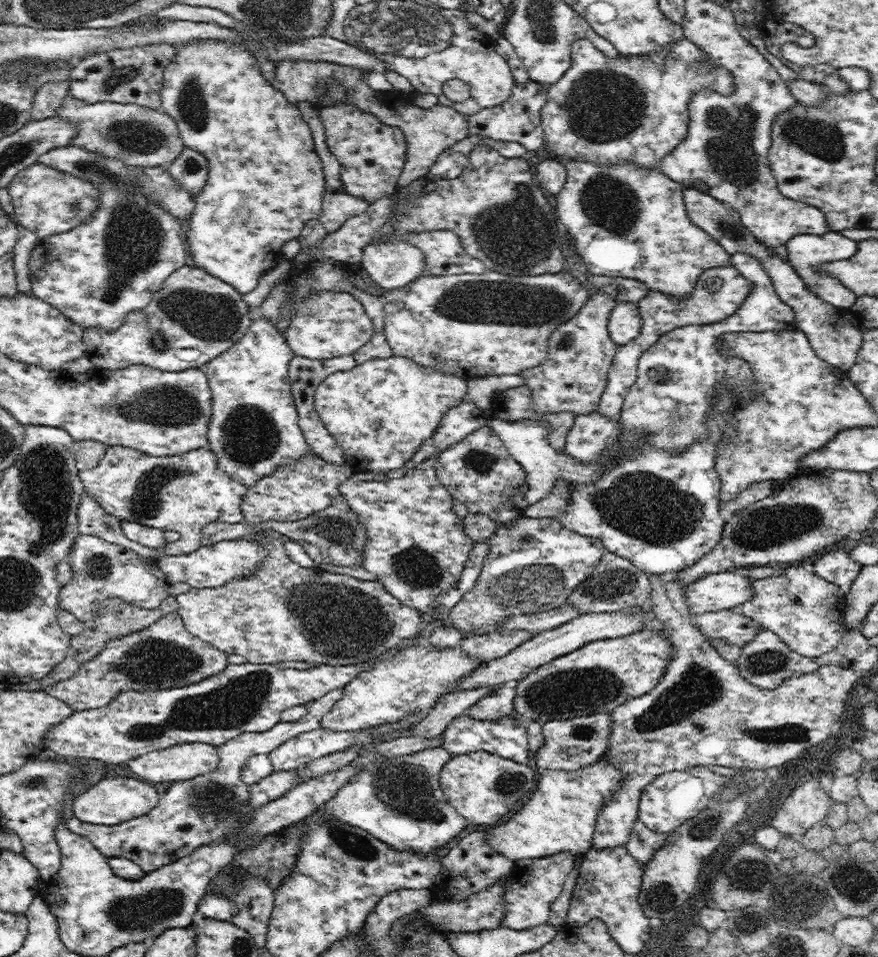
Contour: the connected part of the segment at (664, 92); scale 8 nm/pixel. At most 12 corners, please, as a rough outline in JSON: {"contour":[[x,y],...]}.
{"contour":[[686,37],[547,85],[552,158],[660,169],[696,91],[733,76]]}

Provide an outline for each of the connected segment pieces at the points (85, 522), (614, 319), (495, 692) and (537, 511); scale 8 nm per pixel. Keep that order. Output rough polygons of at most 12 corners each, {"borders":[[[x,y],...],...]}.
{"borders":[[[87,492],[78,504],[80,535],[133,549],[158,560],[164,554],[131,541],[121,520]],[[619,302],[608,331],[617,345],[643,328],[639,305]],[[519,681],[493,687],[465,711],[492,721],[515,715]],[[558,479],[552,490],[523,516],[559,518],[570,502],[569,488]]]}

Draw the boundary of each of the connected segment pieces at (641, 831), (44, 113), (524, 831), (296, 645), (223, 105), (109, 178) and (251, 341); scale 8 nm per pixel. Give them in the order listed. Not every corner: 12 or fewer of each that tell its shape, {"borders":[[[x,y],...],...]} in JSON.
{"borders":[[[635,820],[625,848],[647,865],[672,833],[652,832]],[[68,79],[48,82],[34,94],[30,120],[56,115]],[[603,755],[536,768],[537,790],[489,826],[507,859],[592,847],[624,773]],[[292,562],[176,596],[251,663],[346,666],[430,629],[380,581]],[[244,43],[175,47],[207,158],[187,242],[240,295],[322,214],[309,124]],[[38,158],[93,182],[85,223],[37,239],[31,294],[116,331],[188,255],[122,160]],[[275,324],[205,367],[208,447],[247,487],[312,451]]]}

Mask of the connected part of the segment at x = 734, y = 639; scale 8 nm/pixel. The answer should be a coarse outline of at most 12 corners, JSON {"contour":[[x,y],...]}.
{"contour":[[738,609],[690,614],[708,638],[744,646],[757,633]]}

